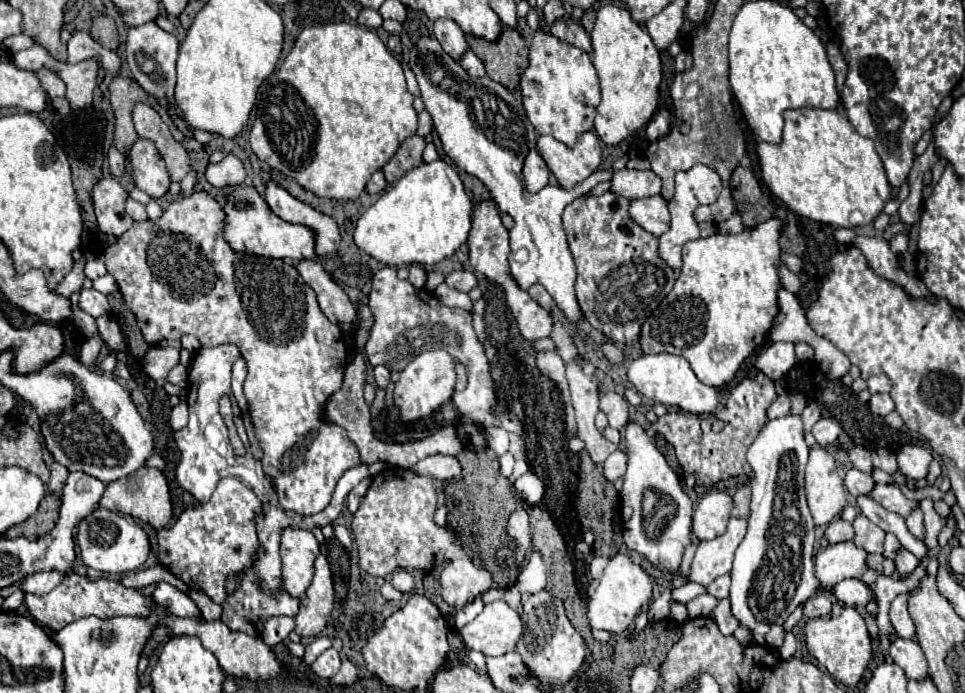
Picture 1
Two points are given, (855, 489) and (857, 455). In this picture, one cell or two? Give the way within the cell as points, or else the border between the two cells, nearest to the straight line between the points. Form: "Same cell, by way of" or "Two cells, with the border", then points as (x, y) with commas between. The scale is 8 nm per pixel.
Two cells, with the border (849, 466), (858, 468), (858, 470), (862, 470), (862, 472), (870, 473), (872, 471)

